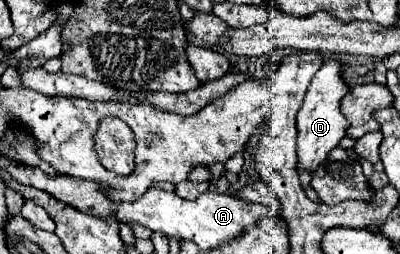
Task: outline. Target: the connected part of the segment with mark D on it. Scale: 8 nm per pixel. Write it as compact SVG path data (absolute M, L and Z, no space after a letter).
M335 60L325 62L317 74L313 76L309 90L305 94L305 100L297 112L297 158L299 158L299 170L307 170L309 174L313 174L317 170L317 166L327 158L327 154L339 144L339 140L345 136L345 128L347 128L347 120L339 110L339 102L341 98L349 92L347 84L341 78L341 70L339 64Z

